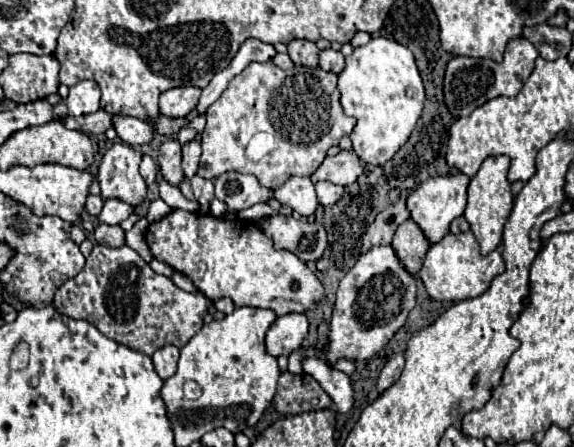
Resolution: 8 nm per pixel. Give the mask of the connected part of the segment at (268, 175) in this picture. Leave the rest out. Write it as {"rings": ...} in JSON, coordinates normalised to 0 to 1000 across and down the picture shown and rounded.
{"rings":[[[476,136],[434,141],[389,204],[389,213],[361,244],[361,280],[350,302],[350,365],[347,396],[375,400],[392,383],[437,387],[465,423],[486,418],[507,391],[542,391],[556,365],[563,365],[570,333],[587,324],[594,306],[608,302],[618,284],[618,266],[601,257],[591,230],[587,168],[563,159],[559,150],[510,150],[507,168],[486,154]]]}

